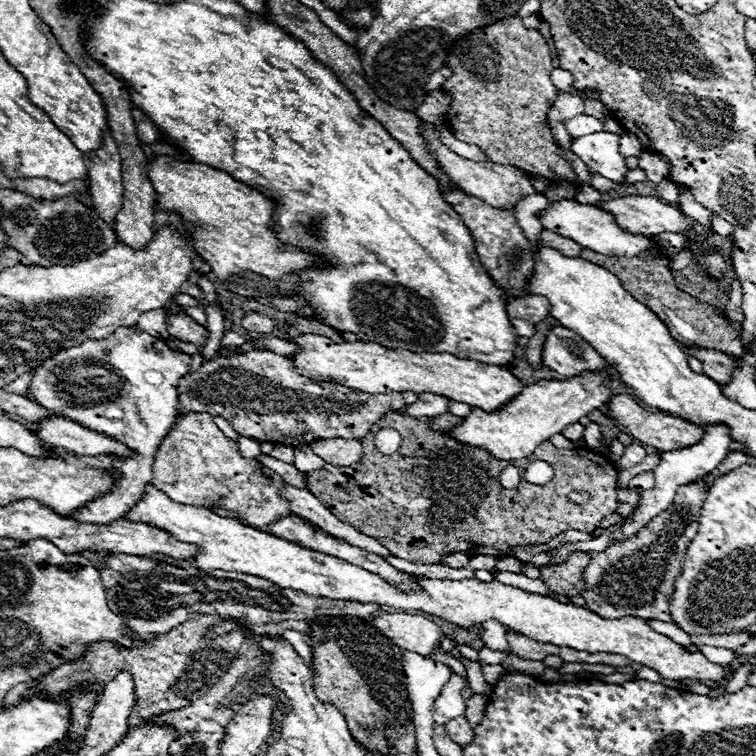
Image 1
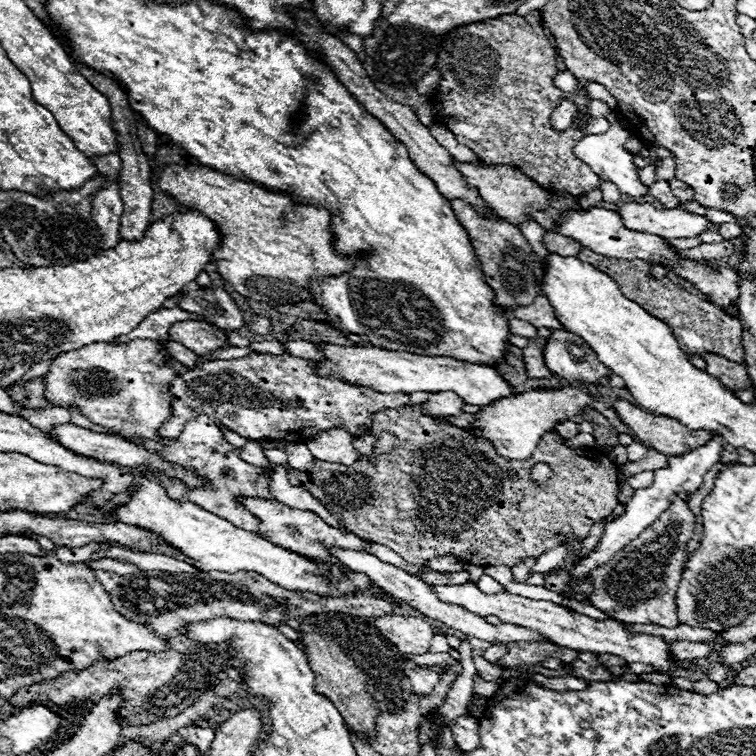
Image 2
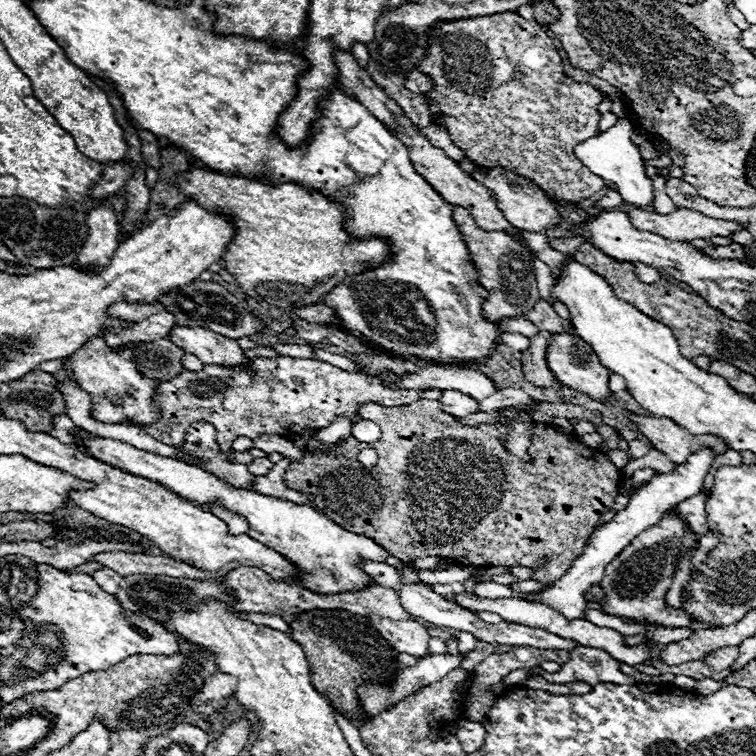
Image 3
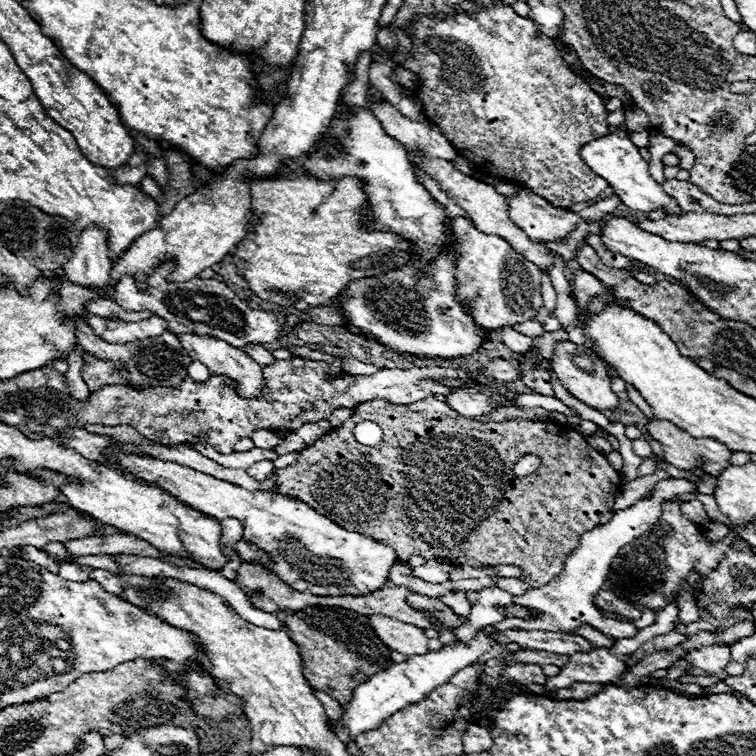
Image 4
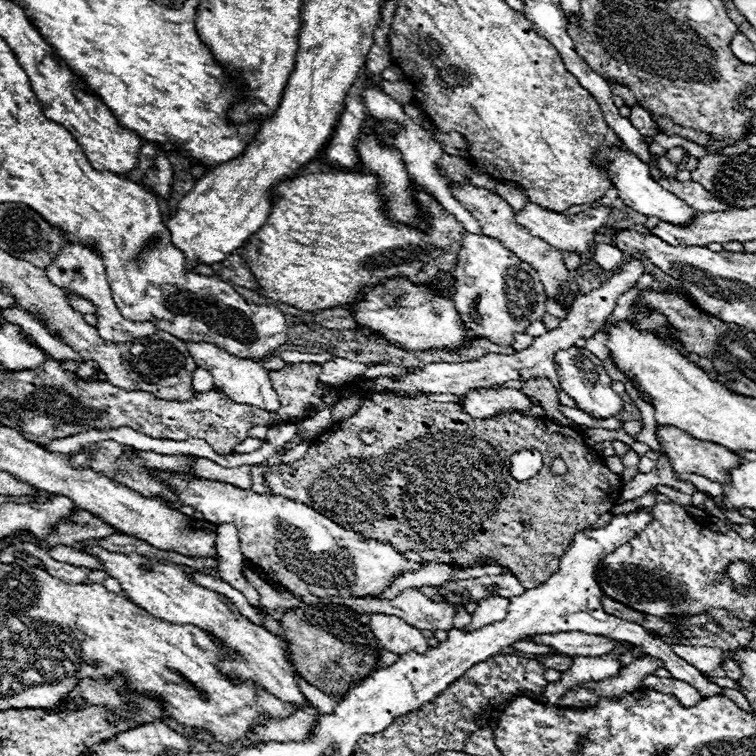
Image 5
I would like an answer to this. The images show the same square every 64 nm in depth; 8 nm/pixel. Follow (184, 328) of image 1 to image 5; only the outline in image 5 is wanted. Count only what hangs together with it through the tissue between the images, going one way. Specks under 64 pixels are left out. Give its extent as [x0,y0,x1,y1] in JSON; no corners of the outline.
[186,342,280,412]

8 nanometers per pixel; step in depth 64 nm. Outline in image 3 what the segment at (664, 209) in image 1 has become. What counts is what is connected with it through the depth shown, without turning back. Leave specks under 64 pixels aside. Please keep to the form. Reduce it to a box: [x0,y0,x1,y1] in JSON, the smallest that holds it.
[628,206,746,242]

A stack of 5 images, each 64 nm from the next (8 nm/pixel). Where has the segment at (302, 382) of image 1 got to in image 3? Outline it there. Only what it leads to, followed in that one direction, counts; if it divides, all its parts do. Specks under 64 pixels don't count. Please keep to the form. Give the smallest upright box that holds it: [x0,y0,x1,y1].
[142,356,424,450]

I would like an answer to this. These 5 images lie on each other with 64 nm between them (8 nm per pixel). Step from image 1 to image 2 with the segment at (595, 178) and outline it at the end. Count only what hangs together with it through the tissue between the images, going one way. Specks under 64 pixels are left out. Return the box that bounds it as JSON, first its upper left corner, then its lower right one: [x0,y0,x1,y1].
[600,182,620,202]

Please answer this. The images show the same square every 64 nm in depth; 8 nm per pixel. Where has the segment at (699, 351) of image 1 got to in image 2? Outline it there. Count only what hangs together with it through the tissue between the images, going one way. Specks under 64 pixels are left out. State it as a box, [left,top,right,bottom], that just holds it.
[704,354,754,390]

